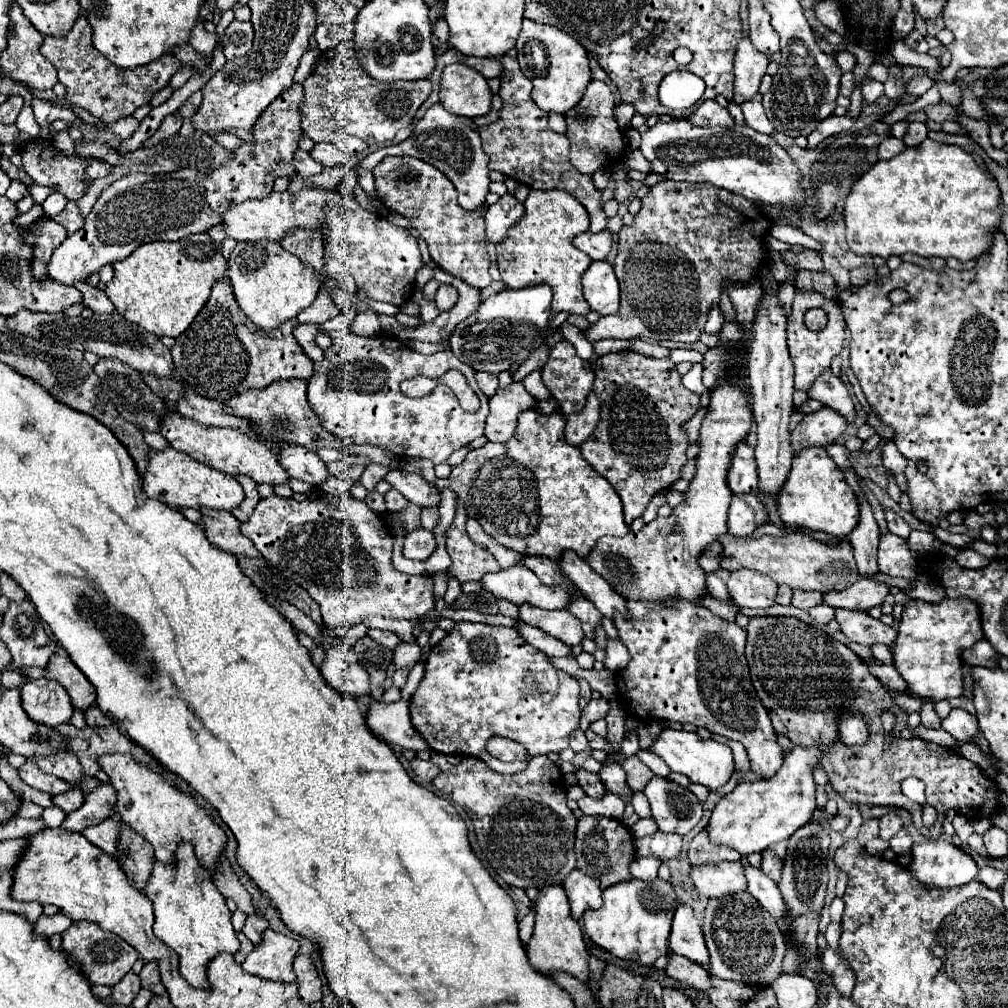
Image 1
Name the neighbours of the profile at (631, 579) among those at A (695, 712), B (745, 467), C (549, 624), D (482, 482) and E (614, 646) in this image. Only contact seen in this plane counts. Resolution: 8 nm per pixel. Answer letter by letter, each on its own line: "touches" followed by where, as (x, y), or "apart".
A: touches (664, 600)
B: touches (729, 463)
C: apart
D: touches (605, 535)
E: apart

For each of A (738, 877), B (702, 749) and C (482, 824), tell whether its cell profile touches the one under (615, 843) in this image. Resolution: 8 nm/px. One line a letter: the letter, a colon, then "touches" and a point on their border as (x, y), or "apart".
A: apart
B: apart
C: touches (574, 844)

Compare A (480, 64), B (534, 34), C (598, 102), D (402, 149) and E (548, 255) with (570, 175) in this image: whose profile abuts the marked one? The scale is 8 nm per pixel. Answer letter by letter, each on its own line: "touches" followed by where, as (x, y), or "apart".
A: touches (502, 67)
B: touches (532, 87)
C: touches (570, 158)
D: touches (482, 148)
E: touches (572, 195)

